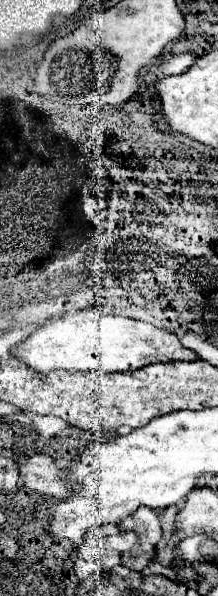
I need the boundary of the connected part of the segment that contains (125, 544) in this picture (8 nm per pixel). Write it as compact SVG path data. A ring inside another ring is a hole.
M128 530L128 532L120 532L116 536L110 536L108 538L108 546L118 550L120 554L124 554L124 552L130 552L132 548L138 548L140 546L140 538L138 538L136 532Z

